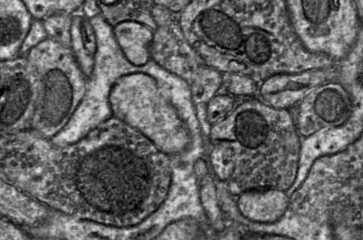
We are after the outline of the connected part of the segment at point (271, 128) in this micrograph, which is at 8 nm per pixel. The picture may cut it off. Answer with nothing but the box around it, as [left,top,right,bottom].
[209,97,302,197]

